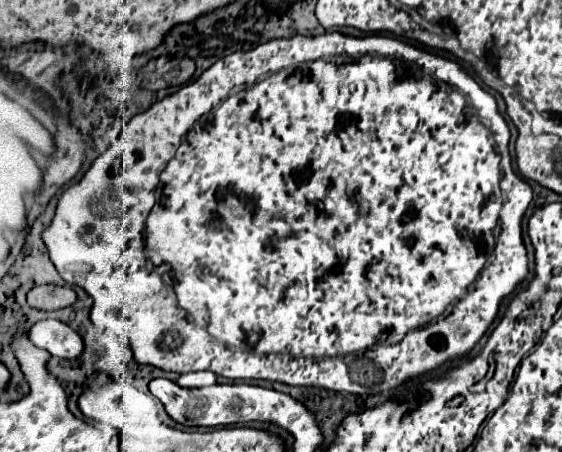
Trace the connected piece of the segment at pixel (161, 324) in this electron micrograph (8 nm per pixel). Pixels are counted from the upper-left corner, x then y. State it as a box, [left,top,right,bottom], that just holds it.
[43,31,533,395]

